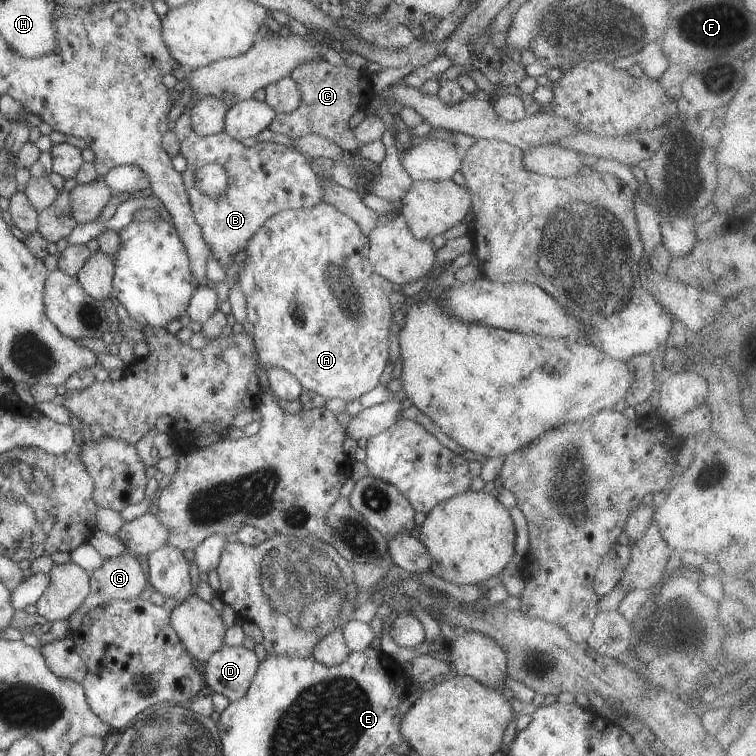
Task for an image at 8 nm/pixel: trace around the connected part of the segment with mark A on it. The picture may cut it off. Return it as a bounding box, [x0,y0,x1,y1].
[233,202,394,403]

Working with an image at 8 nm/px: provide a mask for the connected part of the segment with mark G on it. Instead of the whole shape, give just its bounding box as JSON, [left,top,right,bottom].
[77,551,147,616]

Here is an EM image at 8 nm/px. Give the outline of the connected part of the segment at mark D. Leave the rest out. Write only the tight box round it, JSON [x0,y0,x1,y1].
[203,645,258,701]

